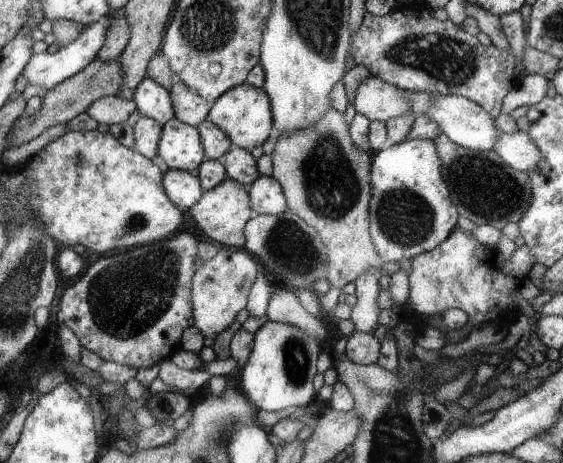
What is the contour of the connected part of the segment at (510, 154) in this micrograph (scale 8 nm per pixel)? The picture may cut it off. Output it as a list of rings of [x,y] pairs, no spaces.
[[[522,131],[500,134],[493,151],[507,166],[526,174],[537,164],[540,152],[527,132]]]

